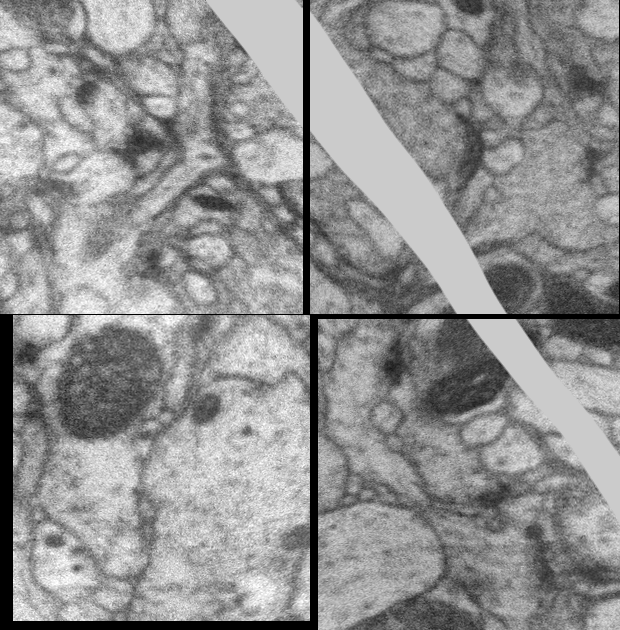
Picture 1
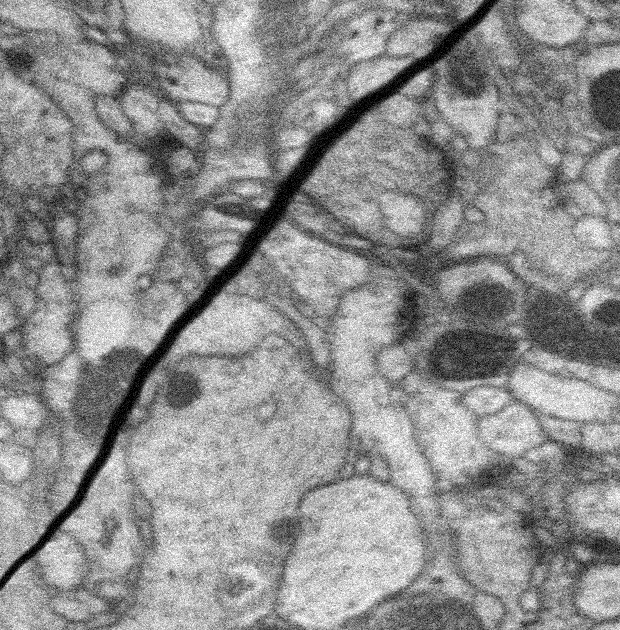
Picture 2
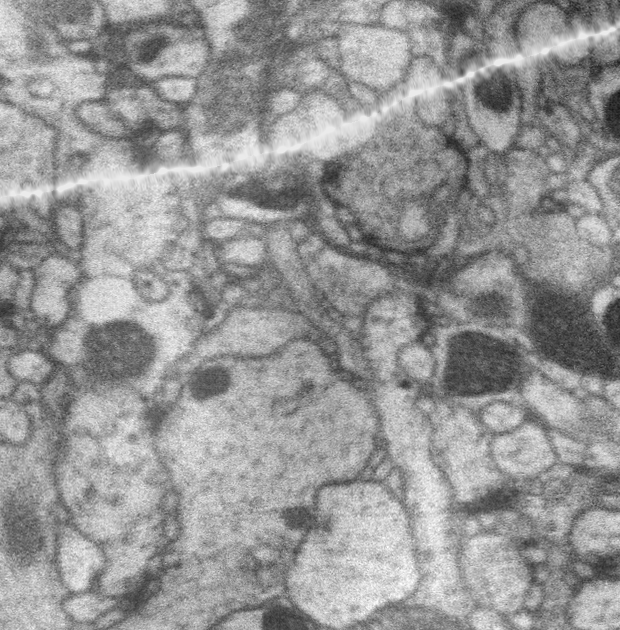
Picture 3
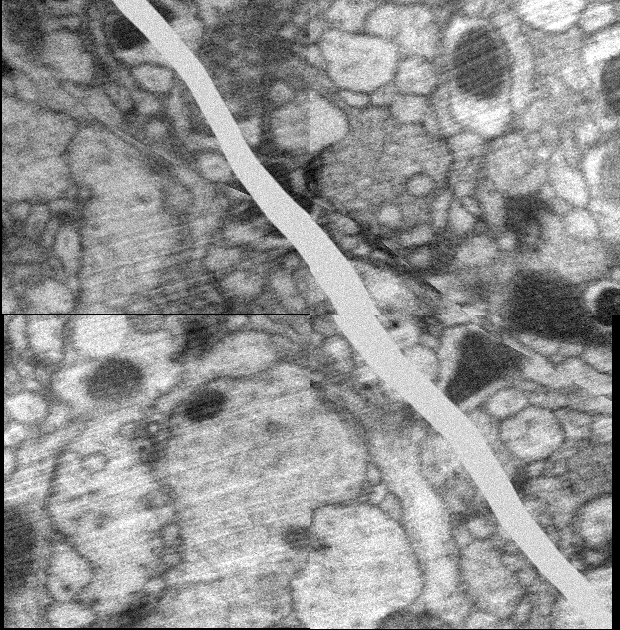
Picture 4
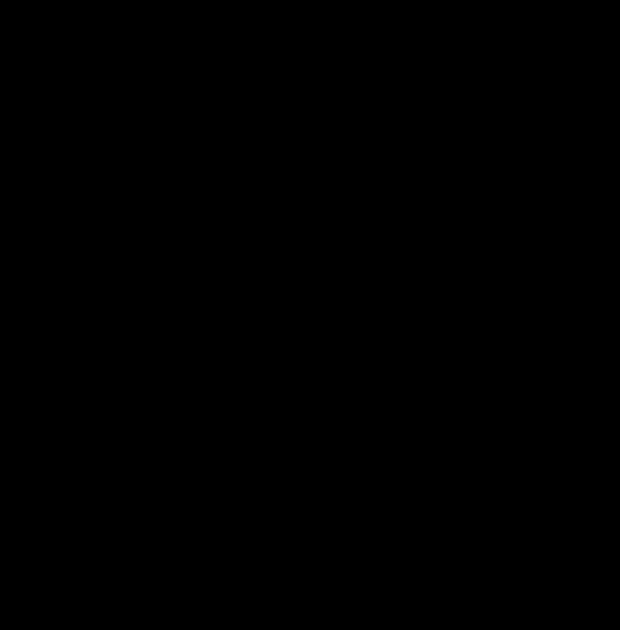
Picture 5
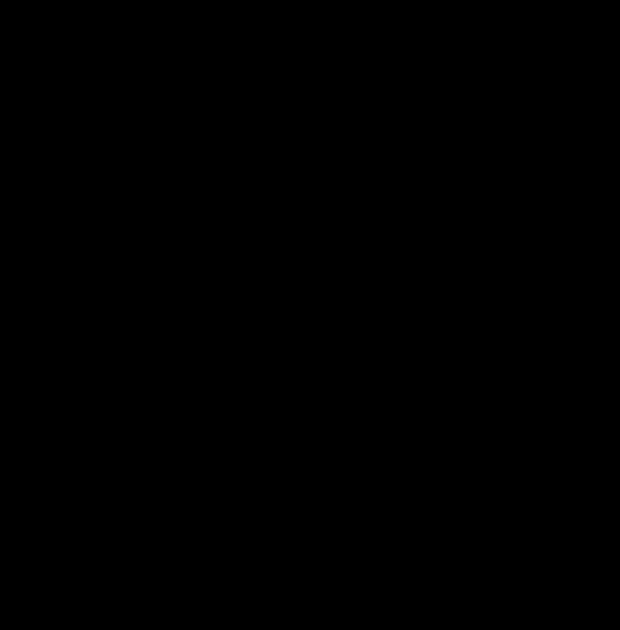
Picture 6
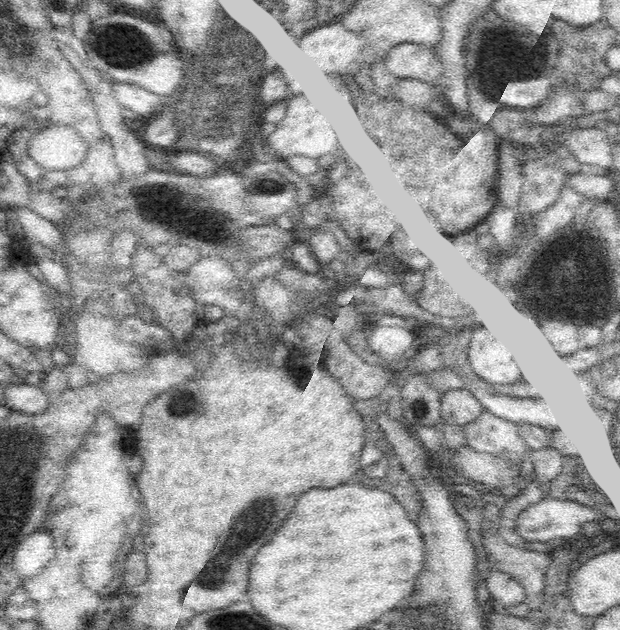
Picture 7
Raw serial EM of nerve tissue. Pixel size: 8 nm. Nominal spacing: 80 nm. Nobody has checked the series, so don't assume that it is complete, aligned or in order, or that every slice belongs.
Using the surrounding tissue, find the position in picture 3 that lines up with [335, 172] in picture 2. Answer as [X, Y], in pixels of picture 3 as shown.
[367, 177]

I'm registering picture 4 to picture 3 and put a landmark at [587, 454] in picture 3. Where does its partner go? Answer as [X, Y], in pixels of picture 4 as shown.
[596, 431]

